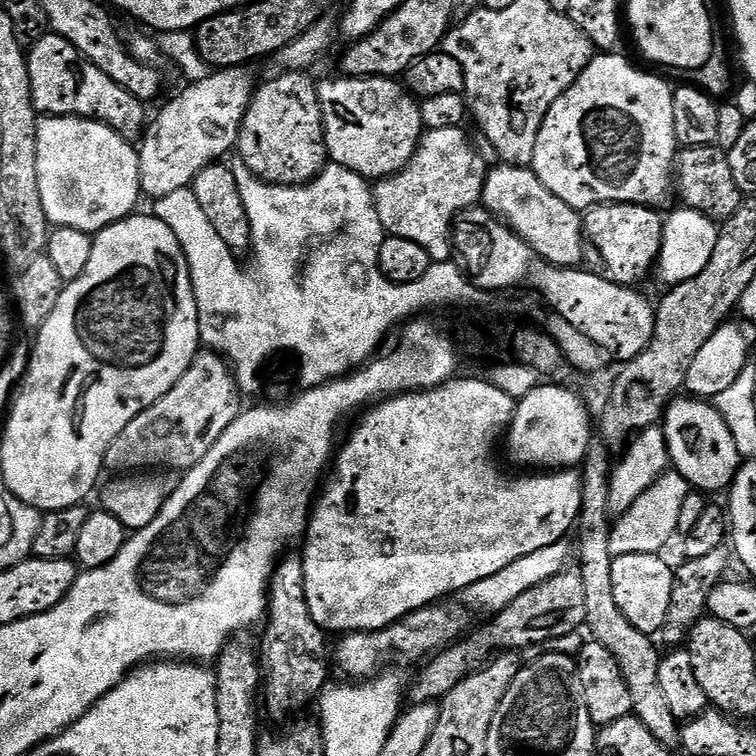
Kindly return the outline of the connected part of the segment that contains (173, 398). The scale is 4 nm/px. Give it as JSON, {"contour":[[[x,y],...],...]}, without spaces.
{"contour":[[[204,350],[188,368],[188,373],[158,402],[154,402],[110,446],[105,465],[116,474],[140,474],[145,470],[171,470],[183,474],[193,468],[222,438],[222,434],[242,411],[241,389],[223,356]]]}

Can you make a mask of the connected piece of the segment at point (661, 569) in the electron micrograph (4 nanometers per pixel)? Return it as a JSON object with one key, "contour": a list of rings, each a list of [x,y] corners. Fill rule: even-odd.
{"contour":[[[639,552],[619,554],[612,561],[614,602],[618,602],[618,610],[630,618],[630,626],[634,626],[634,630],[642,630],[651,637],[663,633],[666,614],[670,614],[670,600],[674,594],[676,574],[673,565],[668,565],[664,558],[654,552]]]}

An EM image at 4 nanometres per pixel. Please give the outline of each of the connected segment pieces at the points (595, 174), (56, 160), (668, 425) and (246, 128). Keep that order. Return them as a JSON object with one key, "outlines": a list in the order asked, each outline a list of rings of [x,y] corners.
{"outlines":[[[[596,54],[592,60],[582,70],[579,78],[572,83],[550,106],[542,126],[538,130],[538,142],[534,142],[534,158],[531,162],[531,170],[538,174],[538,182],[546,186],[566,206],[577,210],[587,210],[596,207],[598,204],[646,204],[649,206],[661,206],[668,200],[668,195],[674,192],[674,169],[676,167],[676,158],[678,155],[678,145],[676,135],[674,134],[674,98],[672,97],[673,85],[668,85],[660,76],[651,76],[648,72],[639,72],[630,61],[624,56],[612,56],[616,54]]],[[[45,116],[38,123],[38,190],[42,194],[42,206],[46,210],[49,225],[93,234],[101,232],[106,226],[117,224],[119,220],[124,220],[137,211],[136,203],[142,200],[139,151],[129,141],[122,139],[108,124],[99,124],[97,120],[83,120],[77,116]]],[[[704,398],[673,399],[662,417],[664,437],[668,443],[671,467],[701,493],[731,489],[740,472],[742,457],[734,442],[734,434],[719,412]]],[[[307,71],[285,72],[257,87],[244,115],[238,141],[239,163],[268,184],[306,185],[329,163],[317,85]]]]}

